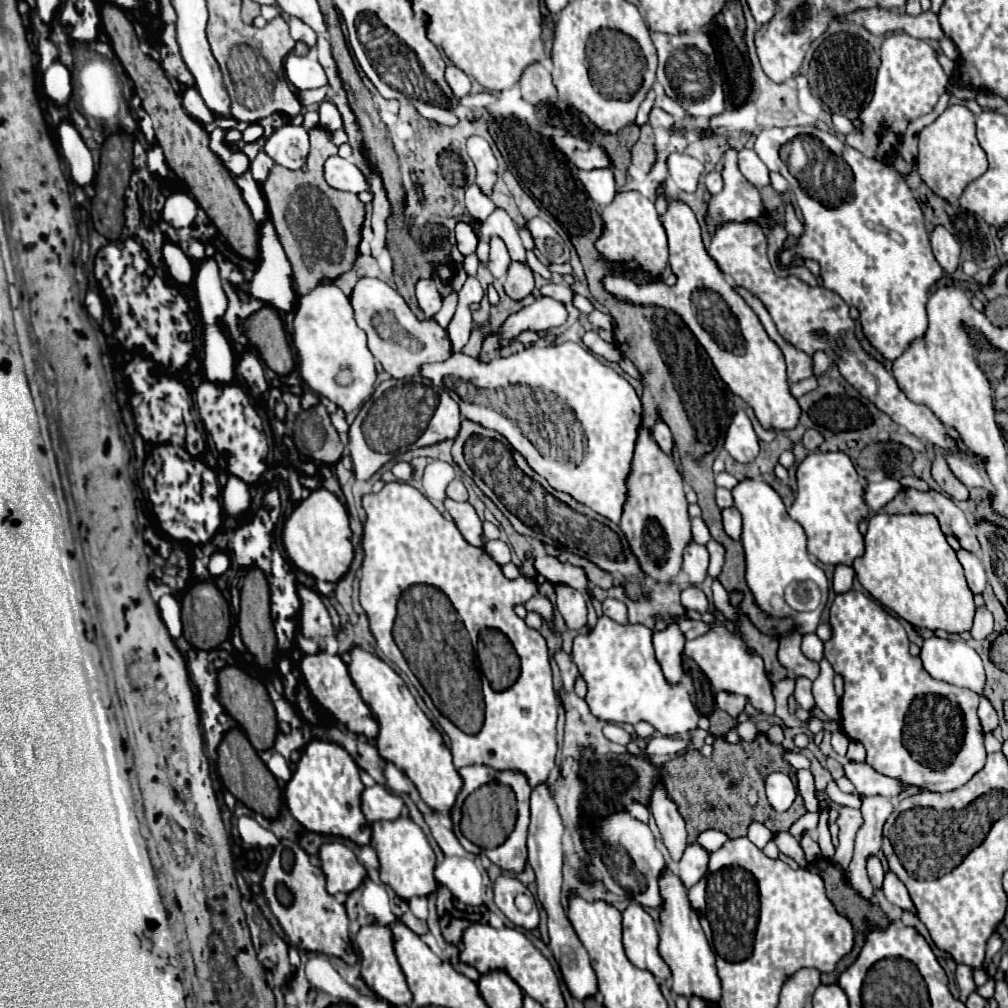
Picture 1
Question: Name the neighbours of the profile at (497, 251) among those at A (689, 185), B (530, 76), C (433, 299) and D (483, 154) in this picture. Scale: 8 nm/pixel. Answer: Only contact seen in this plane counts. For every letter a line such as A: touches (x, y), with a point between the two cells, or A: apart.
A: apart
B: apart
C: apart
D: apart

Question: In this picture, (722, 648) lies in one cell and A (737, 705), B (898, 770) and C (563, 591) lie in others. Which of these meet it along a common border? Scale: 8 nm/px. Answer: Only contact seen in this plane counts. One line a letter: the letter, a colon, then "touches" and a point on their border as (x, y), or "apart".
A: touches (735, 693)
B: apart
C: apart

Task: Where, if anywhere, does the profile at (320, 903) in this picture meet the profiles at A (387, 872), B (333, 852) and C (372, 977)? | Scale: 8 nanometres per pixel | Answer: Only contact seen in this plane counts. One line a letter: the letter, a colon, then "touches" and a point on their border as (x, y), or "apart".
A: apart
B: touches (325, 879)
C: touches (356, 952)

